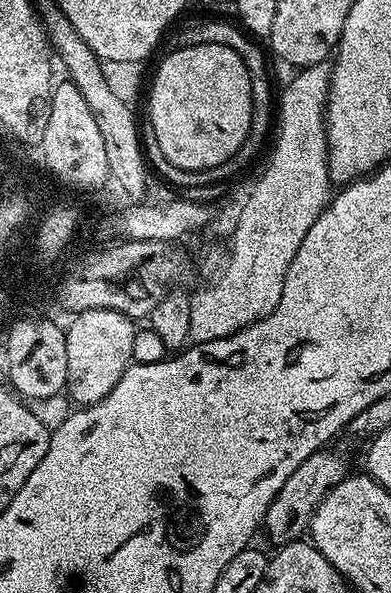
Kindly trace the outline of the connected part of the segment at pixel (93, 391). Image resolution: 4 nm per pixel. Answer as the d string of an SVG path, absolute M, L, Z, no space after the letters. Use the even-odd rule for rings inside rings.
M91 308L74 314L65 331L67 341L67 395L74 404L98 403L133 362L133 346L138 328L134 320L110 308Z

